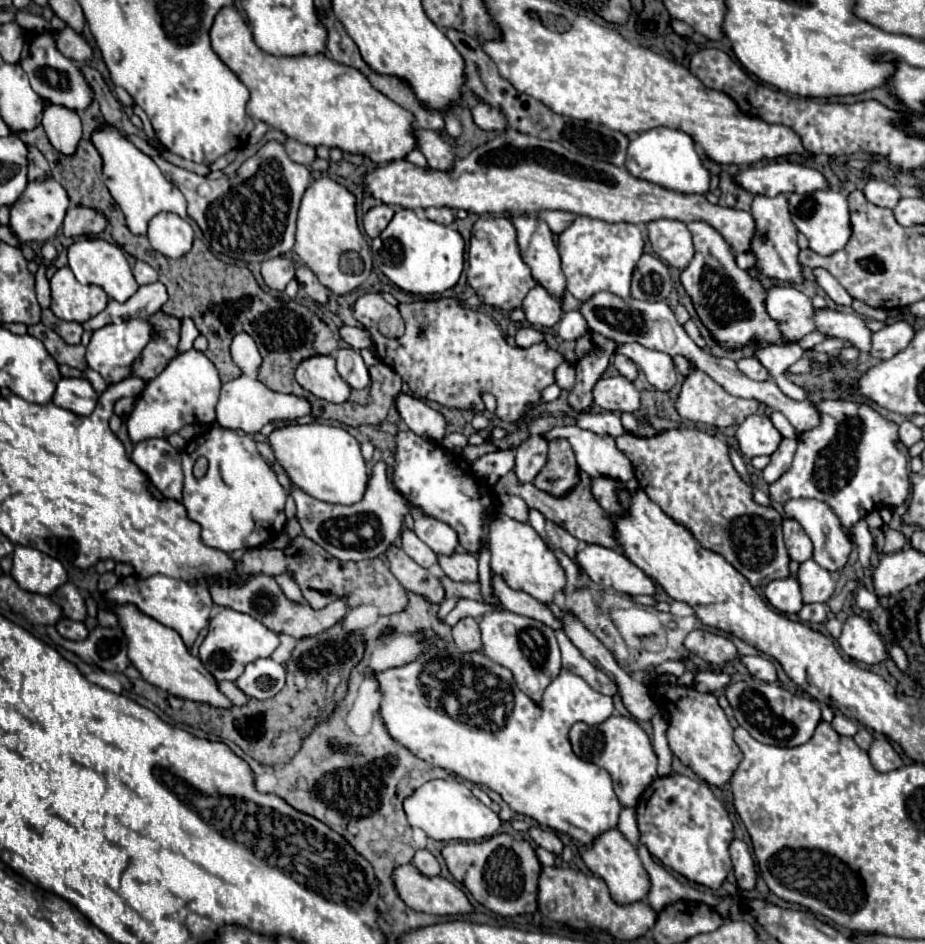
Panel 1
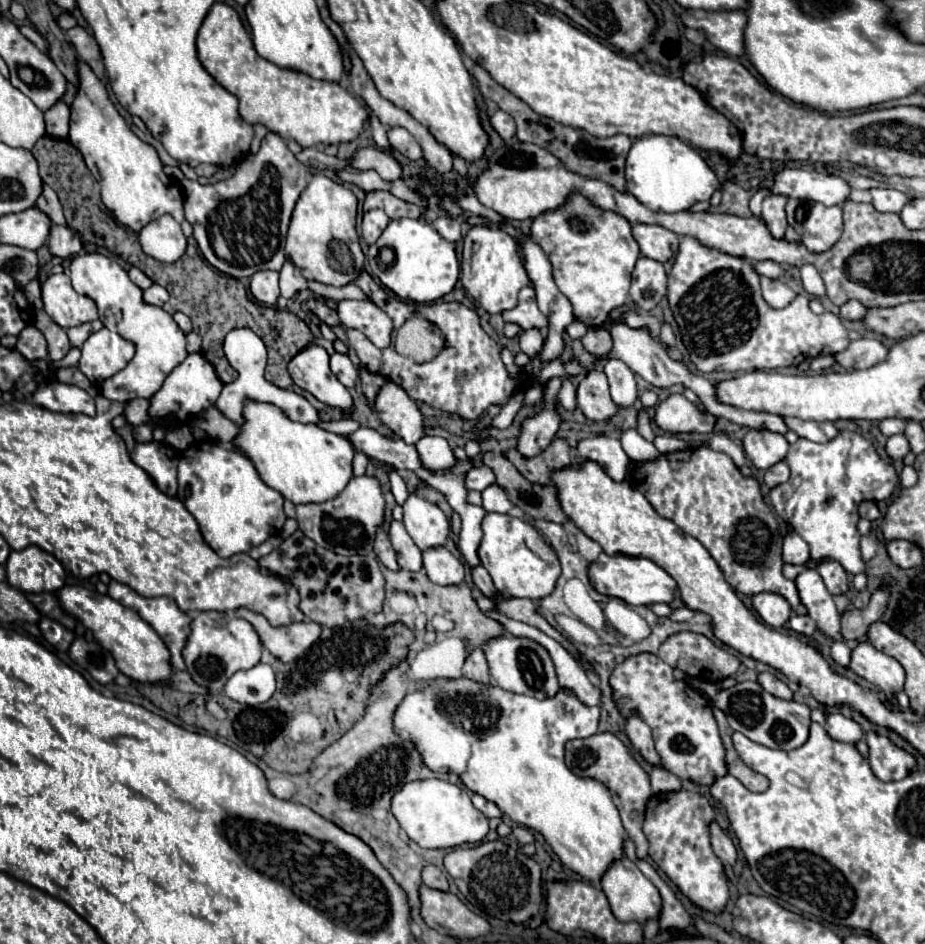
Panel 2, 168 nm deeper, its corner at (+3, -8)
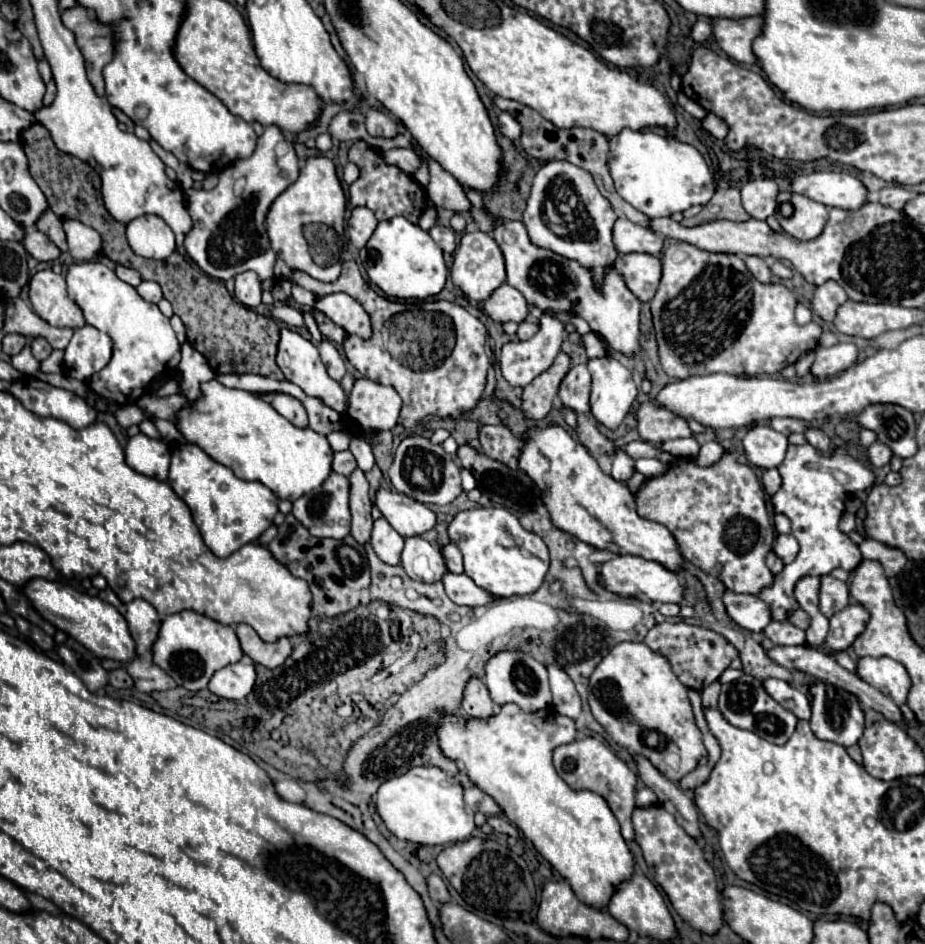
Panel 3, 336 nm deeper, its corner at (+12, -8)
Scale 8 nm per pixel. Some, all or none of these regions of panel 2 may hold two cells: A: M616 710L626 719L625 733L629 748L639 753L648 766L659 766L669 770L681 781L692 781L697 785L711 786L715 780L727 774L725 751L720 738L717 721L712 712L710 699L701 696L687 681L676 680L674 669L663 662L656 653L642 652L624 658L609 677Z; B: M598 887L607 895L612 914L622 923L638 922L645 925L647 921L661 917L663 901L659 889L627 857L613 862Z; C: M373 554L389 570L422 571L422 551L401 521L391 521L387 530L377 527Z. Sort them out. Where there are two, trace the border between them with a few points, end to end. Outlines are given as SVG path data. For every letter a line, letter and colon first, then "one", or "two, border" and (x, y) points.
A: two, border (626, 719), (635, 714), (648, 725), (654, 747), (663, 766)
B: one
C: two, border (387, 530), (390, 544), (395, 553), (396, 563), (400, 568)

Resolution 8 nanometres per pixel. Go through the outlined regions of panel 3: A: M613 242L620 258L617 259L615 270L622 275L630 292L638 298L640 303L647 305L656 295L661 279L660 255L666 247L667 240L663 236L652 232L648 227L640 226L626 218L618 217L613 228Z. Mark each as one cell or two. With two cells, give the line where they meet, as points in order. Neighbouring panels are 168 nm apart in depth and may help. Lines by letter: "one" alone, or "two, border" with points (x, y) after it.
A: two, border (620, 256), (623, 253), (640, 252), (652, 253), (659, 257)

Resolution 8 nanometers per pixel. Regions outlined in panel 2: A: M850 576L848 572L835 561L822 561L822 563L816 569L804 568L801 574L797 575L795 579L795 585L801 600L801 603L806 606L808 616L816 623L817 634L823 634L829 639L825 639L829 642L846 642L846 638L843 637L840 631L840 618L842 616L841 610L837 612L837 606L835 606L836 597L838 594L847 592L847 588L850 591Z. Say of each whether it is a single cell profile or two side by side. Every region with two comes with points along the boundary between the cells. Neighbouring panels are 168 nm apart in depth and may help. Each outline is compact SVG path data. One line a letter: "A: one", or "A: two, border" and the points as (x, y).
A: two, border (816, 569), (824, 586), (836, 596)

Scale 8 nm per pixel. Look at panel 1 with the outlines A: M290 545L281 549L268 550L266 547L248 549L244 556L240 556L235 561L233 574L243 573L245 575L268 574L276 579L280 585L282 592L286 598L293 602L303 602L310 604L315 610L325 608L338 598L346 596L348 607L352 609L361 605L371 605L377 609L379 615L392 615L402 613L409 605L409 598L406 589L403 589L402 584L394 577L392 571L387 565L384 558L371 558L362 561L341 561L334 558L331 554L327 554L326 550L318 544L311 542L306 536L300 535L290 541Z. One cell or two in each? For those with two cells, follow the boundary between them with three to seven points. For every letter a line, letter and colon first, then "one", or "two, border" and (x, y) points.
A: two, border (273, 576), (290, 570), (294, 574), (294, 579), (304, 600)

